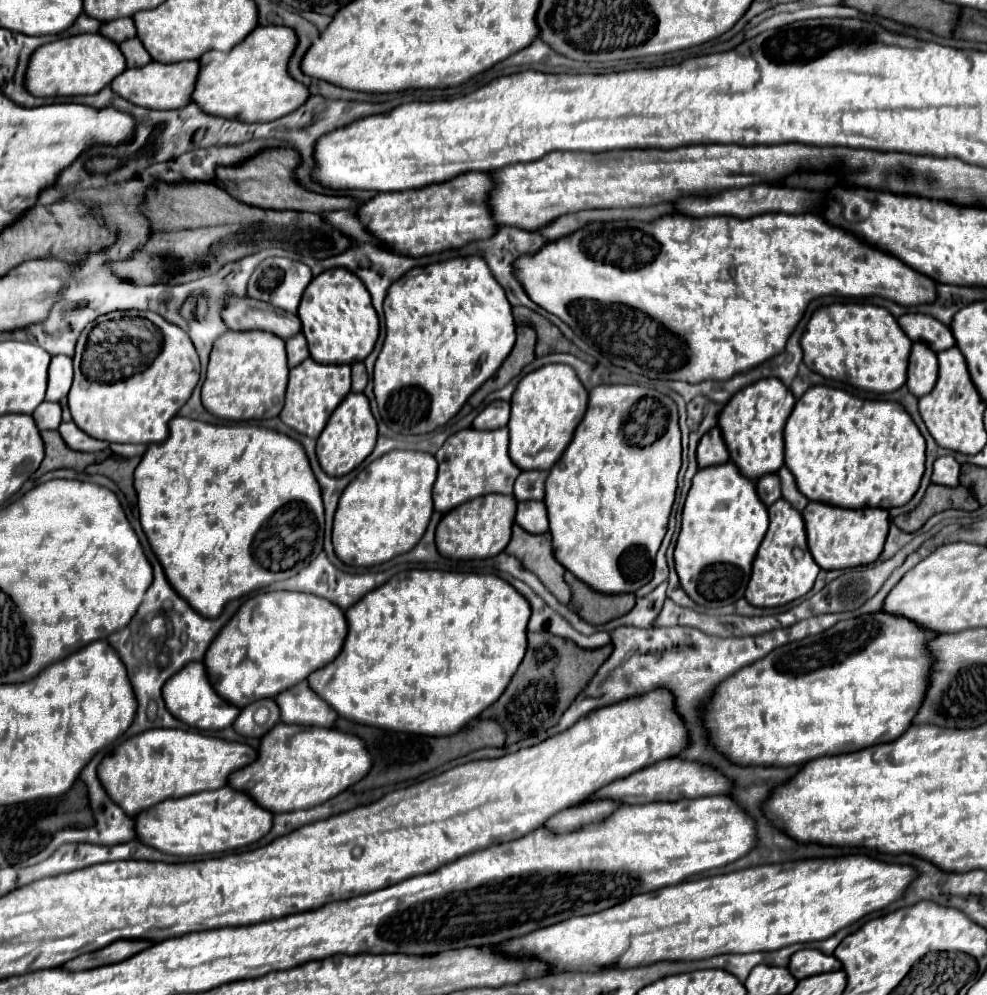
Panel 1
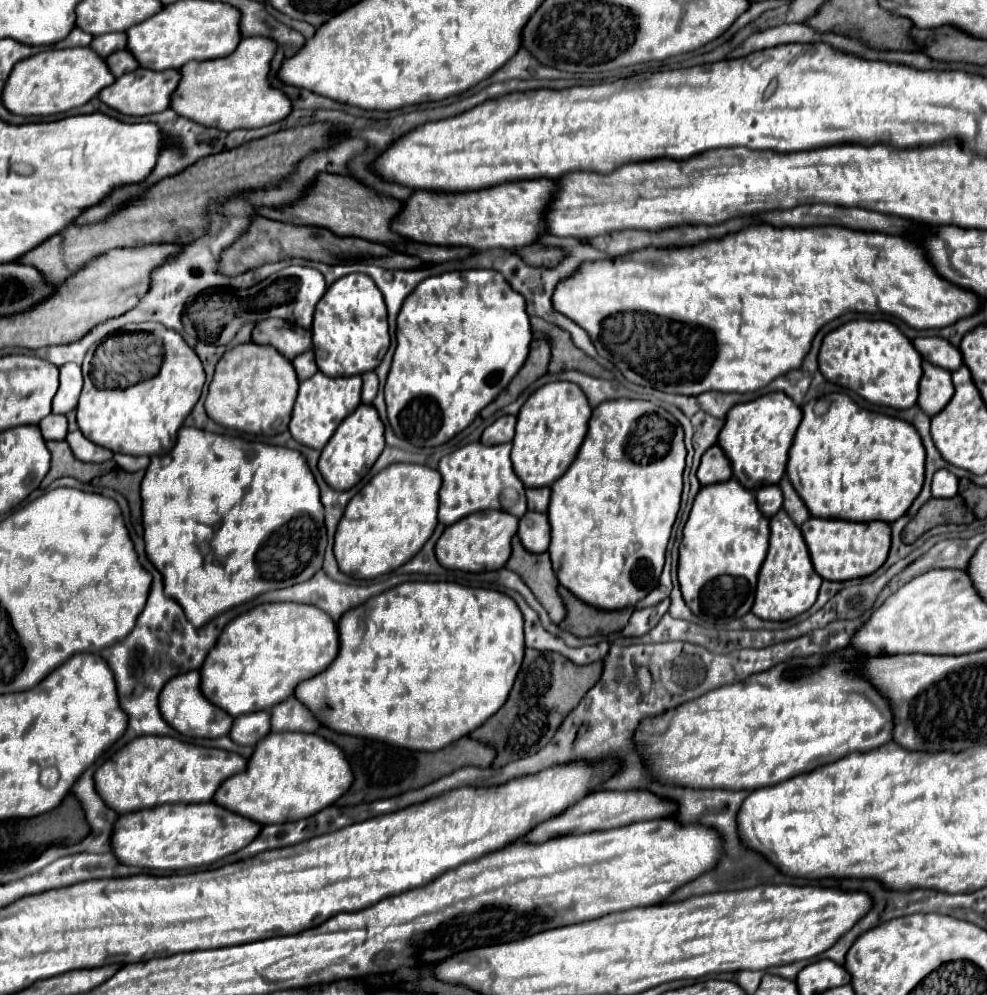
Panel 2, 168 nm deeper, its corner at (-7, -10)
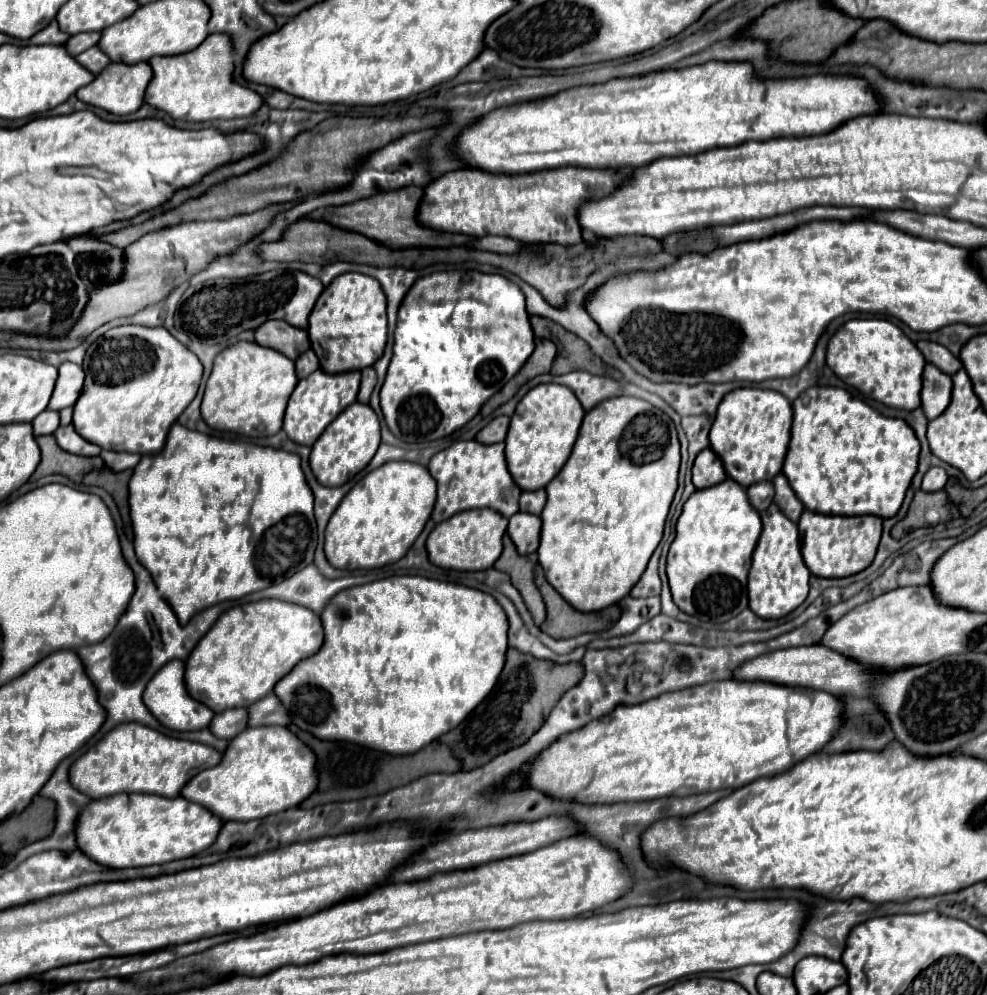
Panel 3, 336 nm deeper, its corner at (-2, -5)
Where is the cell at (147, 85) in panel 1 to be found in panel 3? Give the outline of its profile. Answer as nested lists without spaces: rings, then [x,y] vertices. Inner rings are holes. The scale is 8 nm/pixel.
[[[139,62],[139,64],[109,64],[101,74],[95,76],[95,80],[83,88],[79,88],[79,92],[75,94],[81,102],[103,108],[111,114],[131,114],[135,112],[141,104],[143,104],[143,96],[145,96],[145,88],[151,80],[153,72],[151,66],[147,62]]]

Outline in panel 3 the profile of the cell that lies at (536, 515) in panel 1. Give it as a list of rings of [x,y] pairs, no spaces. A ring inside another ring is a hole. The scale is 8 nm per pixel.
[[[517,512],[517,514],[513,514],[509,518],[507,534],[511,536],[511,540],[517,546],[519,554],[529,556],[539,546],[541,518],[539,516],[533,516],[533,514],[527,514],[527,512]]]

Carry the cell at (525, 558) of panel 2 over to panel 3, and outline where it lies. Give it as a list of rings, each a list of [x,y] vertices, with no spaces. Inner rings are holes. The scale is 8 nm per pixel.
[[[507,534],[503,540],[503,546],[505,546],[503,554],[495,562],[495,568],[499,568],[501,572],[507,572],[511,576],[511,584],[519,590],[527,610],[533,616],[533,622],[539,626],[545,620],[545,604],[533,582],[533,566],[537,562],[537,558],[535,556],[519,556],[515,544],[511,542],[511,538]]]

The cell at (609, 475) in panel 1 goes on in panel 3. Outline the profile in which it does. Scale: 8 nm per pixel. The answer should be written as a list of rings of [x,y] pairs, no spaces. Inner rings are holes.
[[[611,398],[585,414],[569,460],[545,488],[547,504],[541,512],[545,524],[537,550],[547,582],[573,608],[579,612],[603,610],[625,598],[637,584],[653,550],[661,542],[665,518],[677,490],[679,458],[675,424],[645,400]]]

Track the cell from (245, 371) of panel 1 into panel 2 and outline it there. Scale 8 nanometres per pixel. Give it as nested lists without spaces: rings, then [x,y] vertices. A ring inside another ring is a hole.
[[[242,343],[228,349],[216,365],[206,397],[206,413],[218,425],[246,433],[278,435],[288,429],[298,393],[298,377],[288,361],[272,345]]]

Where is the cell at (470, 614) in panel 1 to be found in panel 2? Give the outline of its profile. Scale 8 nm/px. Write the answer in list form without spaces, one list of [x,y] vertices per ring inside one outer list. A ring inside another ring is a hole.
[[[410,581],[394,589],[388,589],[372,597],[372,601],[364,603],[362,607],[356,607],[344,613],[344,617],[338,621],[338,633],[340,633],[340,653],[336,661],[324,673],[318,673],[316,677],[302,681],[294,693],[296,699],[300,699],[308,709],[312,709],[312,713],[322,725],[338,733],[376,739],[376,741],[384,741],[396,747],[406,747],[406,749],[416,749],[416,751],[438,751],[446,747],[448,743],[468,735],[470,731],[480,727],[488,717],[492,717],[492,713],[496,713],[500,705],[504,705],[504,701],[508,699],[508,693],[512,691],[512,685],[524,661],[524,649],[526,649],[524,647],[524,617],[512,597],[496,589],[474,589],[474,587],[464,587],[460,583],[446,583],[446,581],[438,581],[438,583]]]

